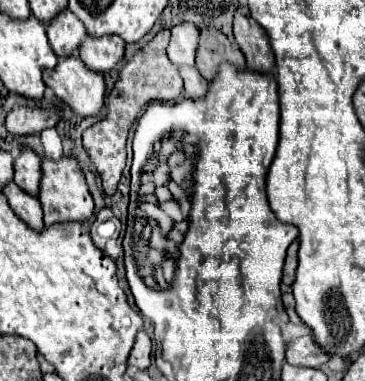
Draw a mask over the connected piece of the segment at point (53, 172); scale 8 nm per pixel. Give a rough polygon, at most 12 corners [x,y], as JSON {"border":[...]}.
{"border":[[73,158],[43,160],[45,226],[89,222],[93,198]]}

